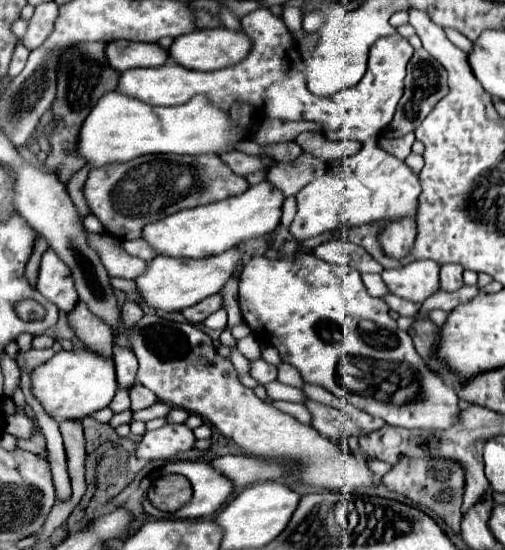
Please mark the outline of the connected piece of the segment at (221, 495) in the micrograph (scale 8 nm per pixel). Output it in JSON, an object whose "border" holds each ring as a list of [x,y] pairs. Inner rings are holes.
{"border":[[[168,462],[164,468],[168,474],[182,474],[190,480],[192,484],[192,500],[188,502],[190,506],[182,506],[174,514],[170,512],[160,512],[150,504],[150,500],[144,496],[144,508],[148,514],[154,514],[156,518],[180,518],[180,520],[194,520],[202,516],[214,514],[230,496],[232,488],[210,468],[208,462]],[[192,514],[192,516],[190,516]]]}

